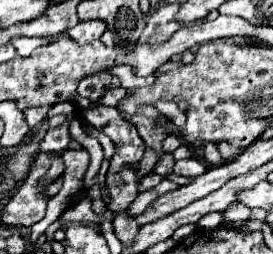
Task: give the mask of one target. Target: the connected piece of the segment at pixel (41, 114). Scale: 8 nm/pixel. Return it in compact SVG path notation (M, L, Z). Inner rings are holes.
M40 105L40 107L30 107L30 109L26 109L26 111L24 111L24 117L26 117L28 127L34 129L40 121L44 121L46 115L48 115L48 109L50 109L48 105Z

